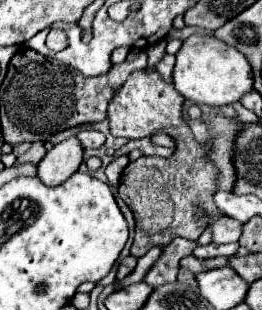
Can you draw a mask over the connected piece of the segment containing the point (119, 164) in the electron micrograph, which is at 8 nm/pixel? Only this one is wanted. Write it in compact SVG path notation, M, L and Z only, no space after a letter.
M120 156L120 158L114 158L108 166L106 166L106 176L108 176L108 182L112 186L118 186L120 184L120 176L122 176L122 170L126 168L128 164L128 156Z

